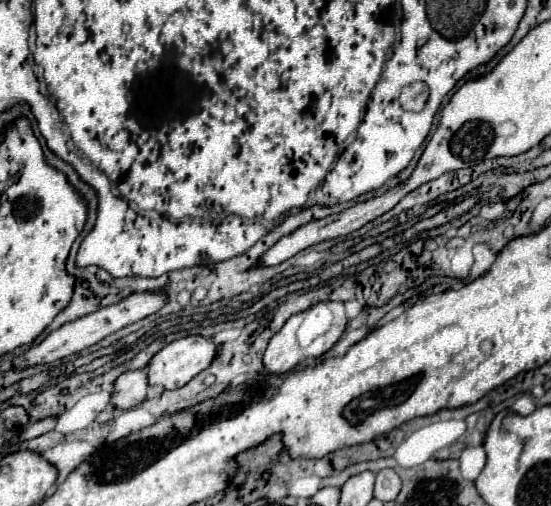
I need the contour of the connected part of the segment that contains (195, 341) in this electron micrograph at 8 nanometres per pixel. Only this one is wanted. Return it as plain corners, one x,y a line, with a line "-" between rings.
186,336
166,344
146,366
148,384
176,390
206,370
216,354
216,344
202,336

